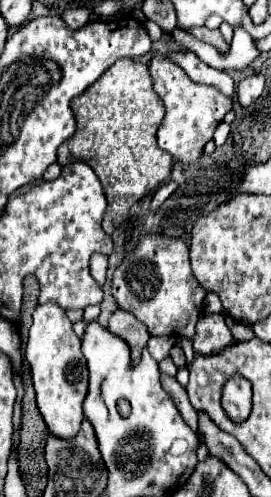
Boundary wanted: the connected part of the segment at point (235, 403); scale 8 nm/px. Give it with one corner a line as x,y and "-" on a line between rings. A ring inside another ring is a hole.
230,377
224,385
222,401
228,417
242,421
252,409
252,387
244,377

